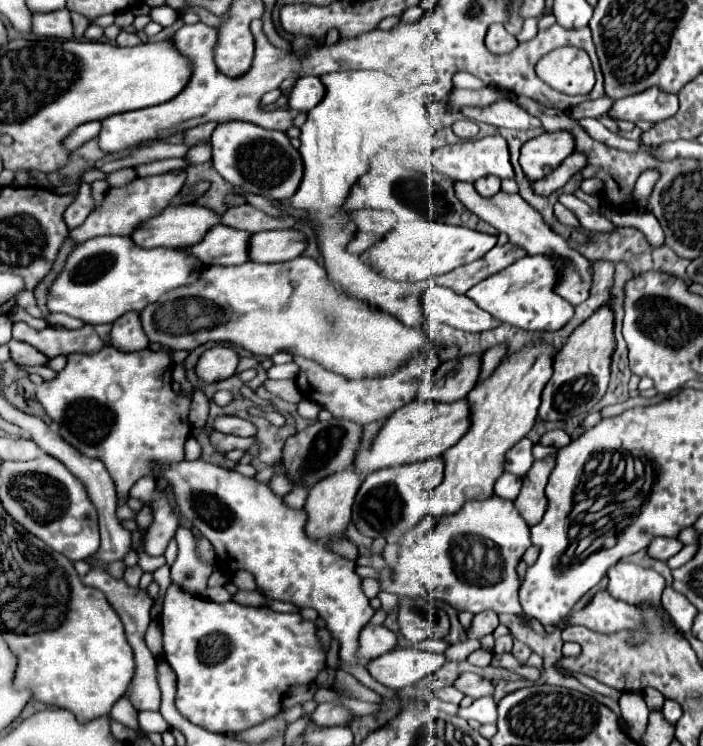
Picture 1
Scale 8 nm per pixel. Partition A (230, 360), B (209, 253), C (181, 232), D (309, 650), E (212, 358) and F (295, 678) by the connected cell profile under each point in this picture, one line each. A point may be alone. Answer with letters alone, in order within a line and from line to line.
A E
B
C
D F

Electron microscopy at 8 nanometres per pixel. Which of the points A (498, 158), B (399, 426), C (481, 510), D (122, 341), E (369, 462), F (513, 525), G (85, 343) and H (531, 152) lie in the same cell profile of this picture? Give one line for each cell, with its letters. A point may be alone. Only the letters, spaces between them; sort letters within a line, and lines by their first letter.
A
B E
C F
D
G
H

